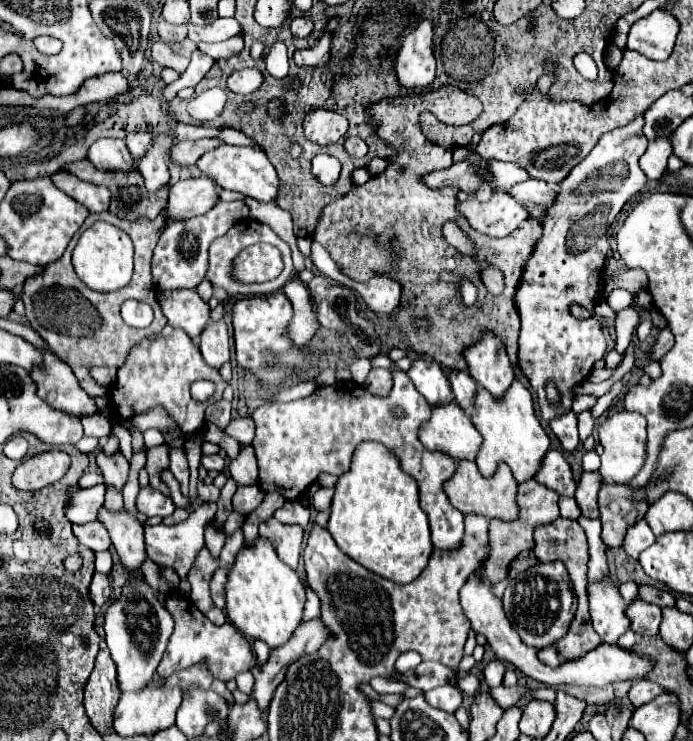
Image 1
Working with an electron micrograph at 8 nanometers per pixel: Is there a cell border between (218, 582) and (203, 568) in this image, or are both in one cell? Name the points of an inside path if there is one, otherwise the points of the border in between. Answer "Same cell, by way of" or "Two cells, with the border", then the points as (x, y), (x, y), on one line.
Two cells, with the border (219, 565), (219, 568), (212, 576), (210, 592), (214, 604), (225, 611)

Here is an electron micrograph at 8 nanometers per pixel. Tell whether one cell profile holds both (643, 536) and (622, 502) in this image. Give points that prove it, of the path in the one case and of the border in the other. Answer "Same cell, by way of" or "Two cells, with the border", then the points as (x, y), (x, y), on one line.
Two cells, with the border (621, 547), (625, 538), (625, 529), (628, 529), (629, 525), (632, 525), (633, 523), (635, 523), (635, 521), (640, 521), (644, 519)

